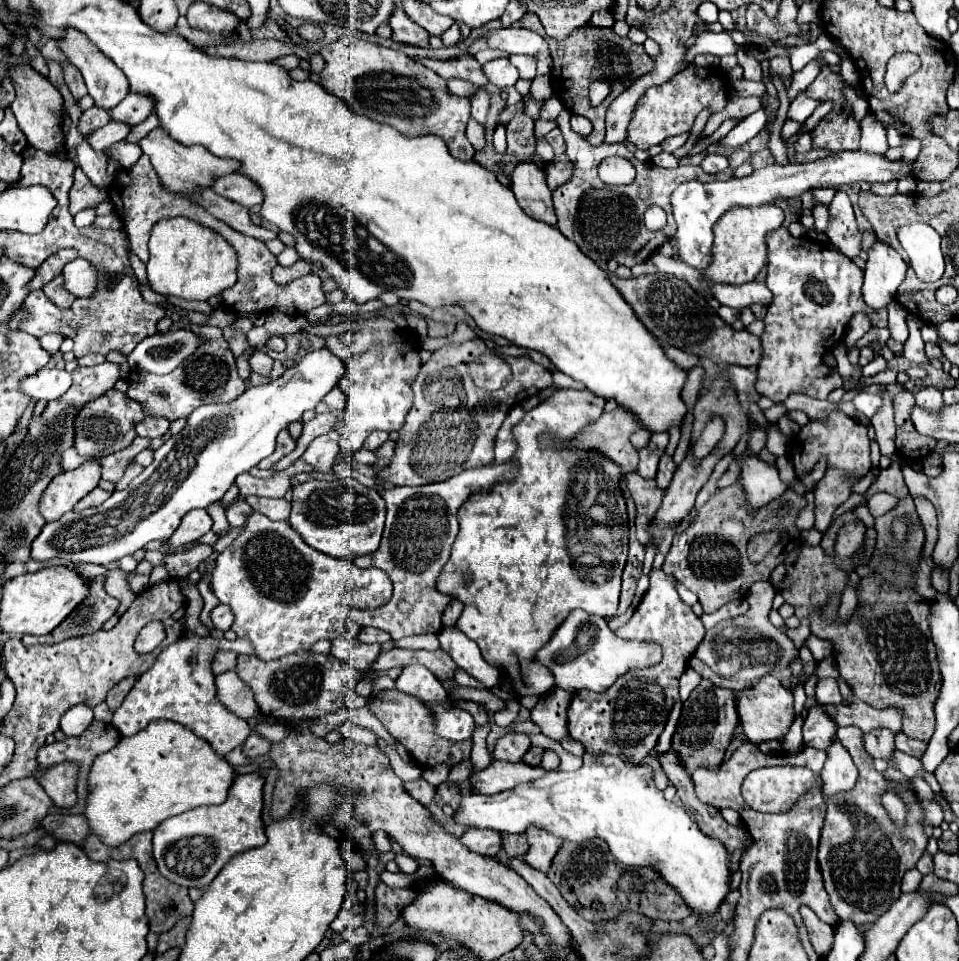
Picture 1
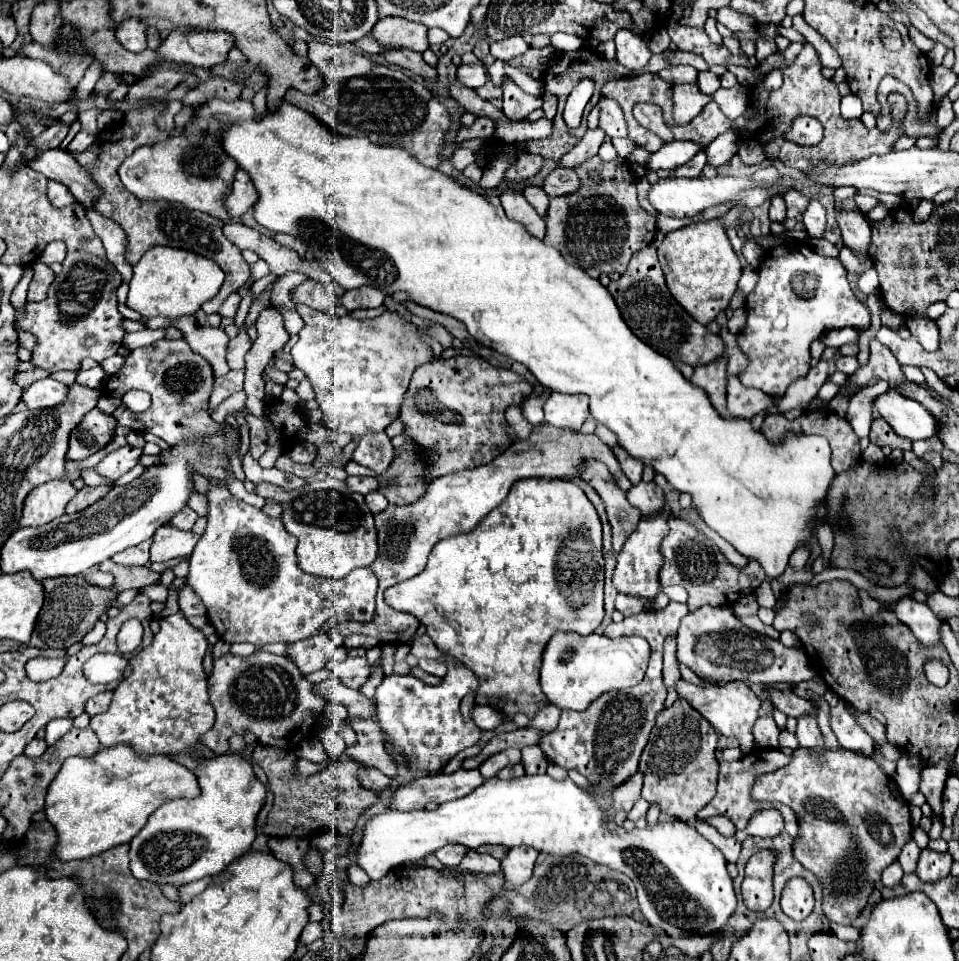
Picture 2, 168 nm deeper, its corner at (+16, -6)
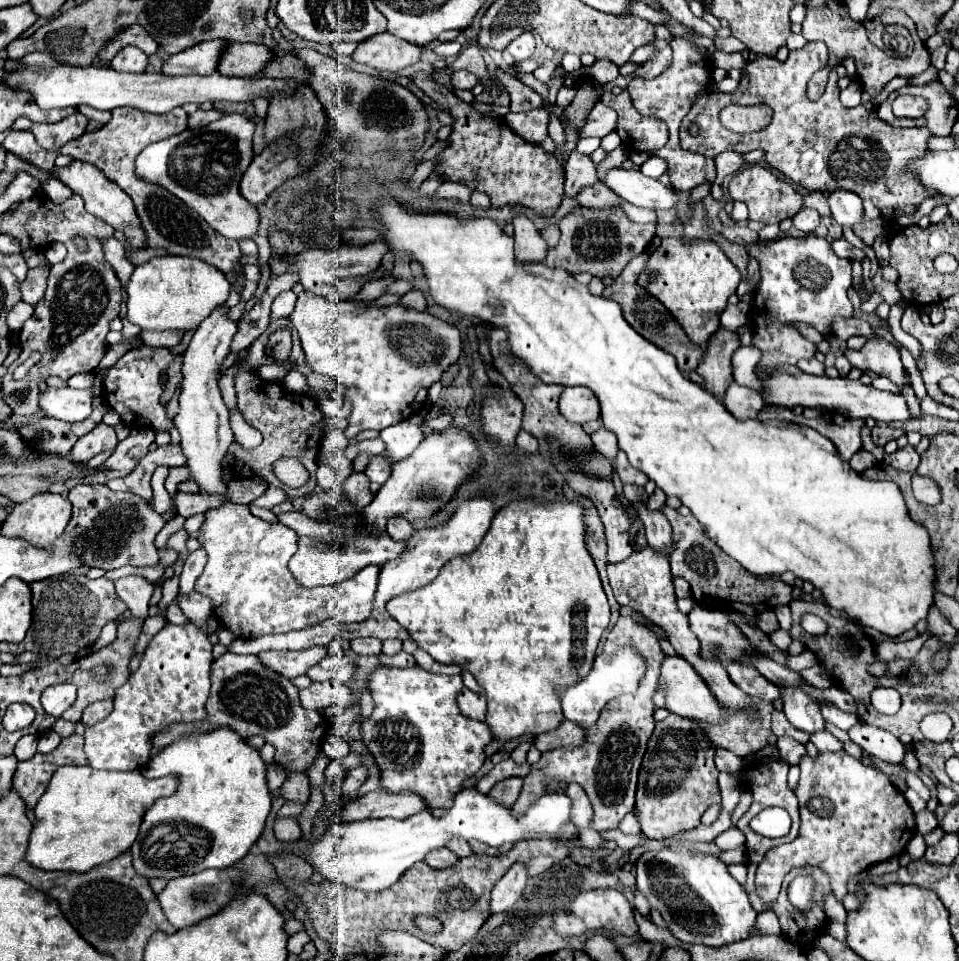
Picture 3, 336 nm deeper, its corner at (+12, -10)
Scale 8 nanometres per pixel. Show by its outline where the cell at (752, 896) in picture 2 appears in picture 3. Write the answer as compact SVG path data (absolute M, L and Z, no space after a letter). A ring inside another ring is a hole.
M818 752L816 758L802 756L800 760L800 780L794 788L794 794L800 802L800 818L802 818L802 830L798 838L790 844L770 848L764 856L764 860L758 866L756 872L756 894L760 896L762 902L770 904L778 898L780 884L784 876L796 868L796 866L820 866L828 876L832 884L832 892L838 902L844 900L848 894L848 880L854 878L856 874L868 870L874 864L886 862L894 856L900 856L906 850L908 840L916 834L916 822L914 822L914 812L910 810L904 794L894 788L894 784L876 768L866 768L860 760L848 756L846 752Z

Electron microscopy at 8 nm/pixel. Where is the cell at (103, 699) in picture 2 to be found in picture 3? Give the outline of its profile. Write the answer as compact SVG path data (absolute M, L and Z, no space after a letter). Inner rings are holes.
M102 700L102 702L90 704L90 706L84 710L82 722L84 722L86 726L90 726L90 724L96 724L96 722L104 720L104 718L106 718L110 712L112 712L112 700Z

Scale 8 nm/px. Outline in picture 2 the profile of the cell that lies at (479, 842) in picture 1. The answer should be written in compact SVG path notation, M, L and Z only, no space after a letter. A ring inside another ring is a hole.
M448 844L440 850L434 852L434 856L446 866L446 868L456 868L460 864L460 860L464 858L466 854L466 848L464 846L458 846L458 844Z

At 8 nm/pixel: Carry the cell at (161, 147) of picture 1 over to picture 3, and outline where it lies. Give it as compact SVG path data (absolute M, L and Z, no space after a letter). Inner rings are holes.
M228 114L200 130L188 128L182 134L154 142L136 158L136 176L178 196L222 236L234 240L252 238L258 230L258 212L240 196L238 184L254 158L252 136L256 124L246 114Z

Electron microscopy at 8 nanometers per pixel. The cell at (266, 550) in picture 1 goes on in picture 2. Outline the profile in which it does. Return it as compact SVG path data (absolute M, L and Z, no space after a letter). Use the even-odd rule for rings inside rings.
M208 480L206 490L208 514L206 530L190 554L188 584L202 598L208 620L224 642L252 642L256 646L270 642L296 642L314 636L330 618L370 622L374 616L374 598L378 580L370 568L356 568L342 580L328 580L300 572L296 564L296 538L286 532L282 520L266 516L262 510L248 506L230 494L222 480Z

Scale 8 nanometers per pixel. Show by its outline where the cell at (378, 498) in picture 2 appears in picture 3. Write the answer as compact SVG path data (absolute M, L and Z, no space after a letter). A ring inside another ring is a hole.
M392 516L392 518L388 518L386 532L388 532L388 536L392 536L394 540L400 542L400 540L408 538L414 532L414 528L412 528L412 524L404 516Z

